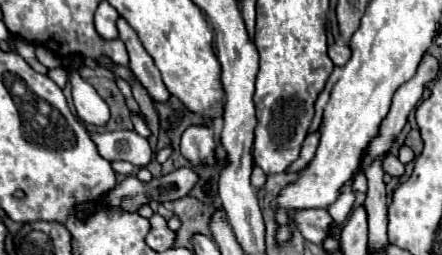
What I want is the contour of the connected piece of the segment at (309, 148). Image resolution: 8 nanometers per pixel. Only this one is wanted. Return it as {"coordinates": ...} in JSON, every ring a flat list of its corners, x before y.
{"coordinates":[[311,133,305,141,303,141,303,147,301,147,301,153,299,153,299,159,295,159,295,163,291,163,291,167,287,167,285,173,293,173,293,171,299,171,303,169,315,155,315,149,317,149,317,143,319,143,319,133]]}

